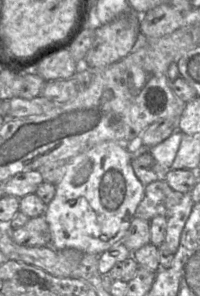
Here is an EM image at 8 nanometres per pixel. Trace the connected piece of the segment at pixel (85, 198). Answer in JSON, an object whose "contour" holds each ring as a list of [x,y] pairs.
{"contour":[[[104,141],[80,152],[67,162],[63,178],[44,211],[50,245],[56,250],[77,249],[100,255],[121,242],[144,197],[145,186],[135,175],[124,144]]]}

